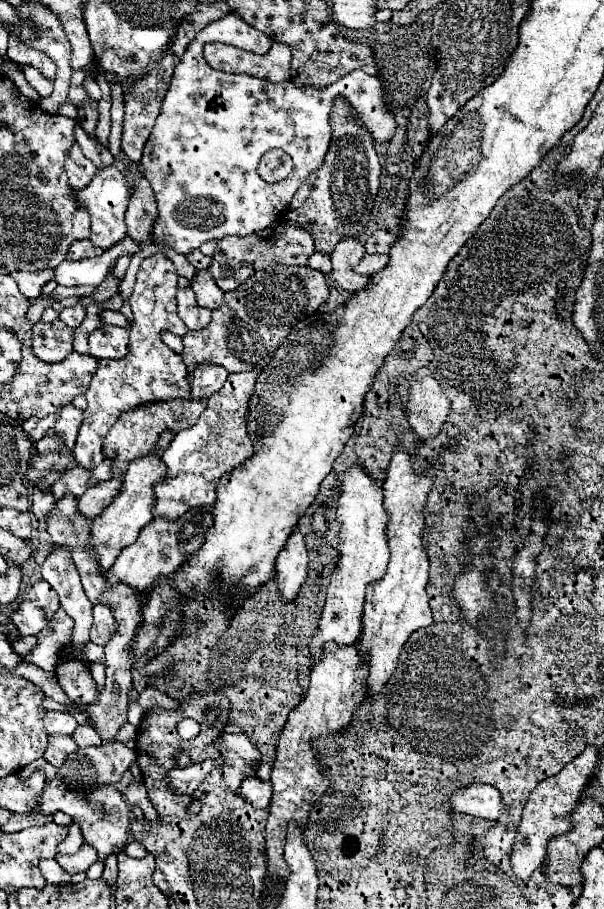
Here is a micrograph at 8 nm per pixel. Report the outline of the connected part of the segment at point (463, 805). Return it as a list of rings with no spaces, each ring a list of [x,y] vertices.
[[[469,784],[465,788],[453,790],[449,798],[453,812],[463,812],[479,816],[485,820],[497,820],[503,808],[499,792],[489,784]]]

